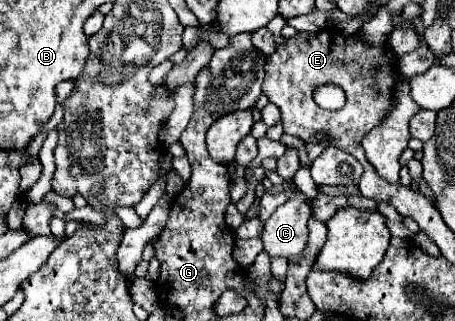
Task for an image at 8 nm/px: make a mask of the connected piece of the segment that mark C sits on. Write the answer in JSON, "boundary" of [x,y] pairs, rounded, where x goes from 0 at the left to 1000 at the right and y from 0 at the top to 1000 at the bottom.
{"boundary":[[[653,598],[648,617],[631,623],[613,642],[596,679],[582,692],[574,748],[578,779],[596,804],[635,804],[666,785],[675,766],[675,685],[684,679],[684,654],[670,629],[670,611]]]}

